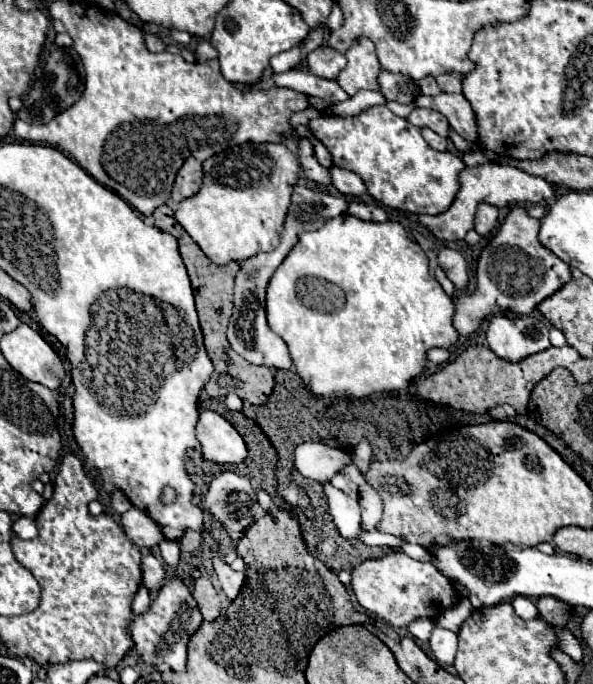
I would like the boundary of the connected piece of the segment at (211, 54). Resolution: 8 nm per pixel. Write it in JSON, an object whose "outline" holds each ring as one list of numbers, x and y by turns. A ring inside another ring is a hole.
{"outline":[[201,39,199,45,197,45,195,55,197,55,199,61,209,61,209,59,215,59,219,53,217,53,217,49,211,45,209,39]]}

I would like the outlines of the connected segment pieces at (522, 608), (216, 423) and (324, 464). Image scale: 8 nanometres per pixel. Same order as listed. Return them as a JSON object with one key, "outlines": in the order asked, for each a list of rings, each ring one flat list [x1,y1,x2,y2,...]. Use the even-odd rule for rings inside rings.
{"outlines":[[[515,597,511,601,511,605,521,619,537,619,539,617,539,609,537,609,535,601,531,601,529,597]],[[203,411,197,421,197,439,203,447,203,457,213,463,241,463,247,457,247,447,237,429,217,415]],[[301,443,295,449,295,469,319,483,331,481,349,461,349,453,345,457,343,449,333,449,323,443]]]}

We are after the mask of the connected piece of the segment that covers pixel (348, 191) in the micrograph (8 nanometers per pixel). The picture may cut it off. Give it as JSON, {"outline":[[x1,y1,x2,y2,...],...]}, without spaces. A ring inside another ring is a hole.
{"outline":[[331,167,331,183,343,195,349,195,349,197,361,197,361,195,365,195,365,183,363,183,363,179,357,173,349,171,349,169]]}

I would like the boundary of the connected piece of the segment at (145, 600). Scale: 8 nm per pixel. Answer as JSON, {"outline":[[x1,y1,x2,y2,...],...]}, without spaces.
{"outline":[[141,585,141,587,139,587,139,591,137,591,137,595,135,595,135,599,133,599,131,609,133,609,133,613,135,613,135,615,143,615,143,613,147,611,147,607,149,607,149,605,151,605,149,591]]}

